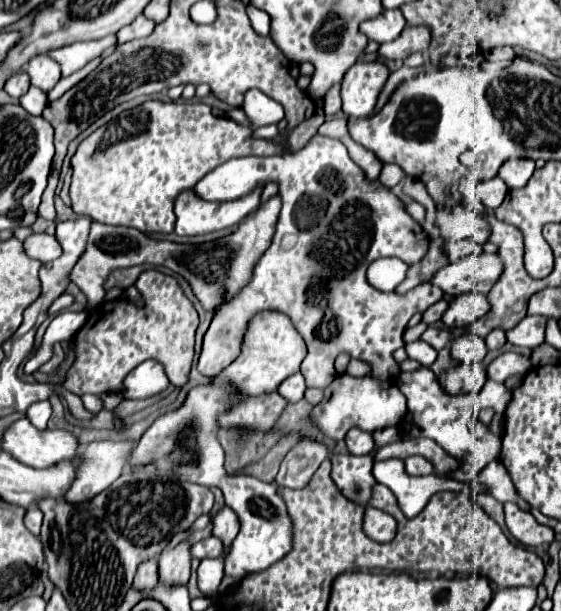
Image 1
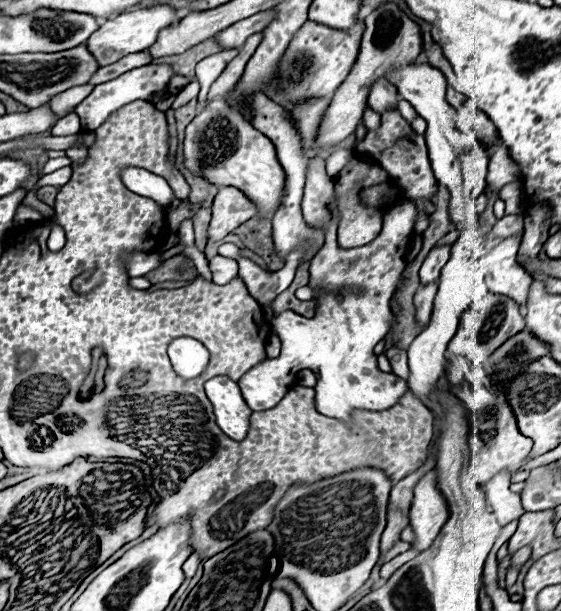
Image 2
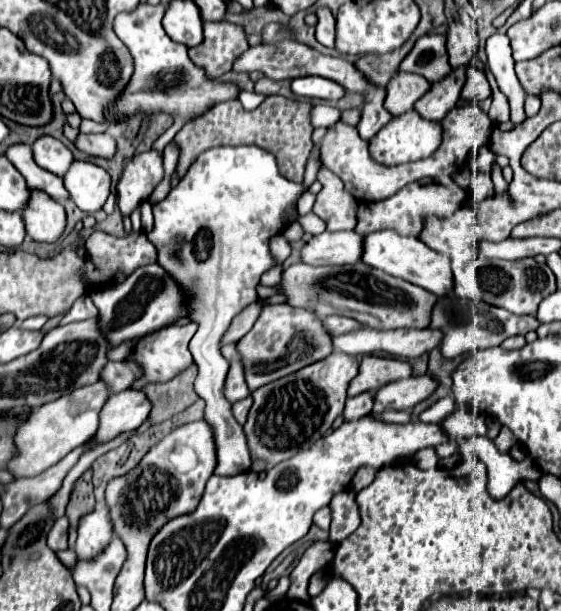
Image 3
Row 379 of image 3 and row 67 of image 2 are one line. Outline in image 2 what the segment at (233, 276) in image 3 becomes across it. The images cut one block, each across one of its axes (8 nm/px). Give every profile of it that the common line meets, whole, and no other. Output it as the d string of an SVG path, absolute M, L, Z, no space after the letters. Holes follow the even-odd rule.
M222 50L222 52L210 54L210 56L206 56L204 60L198 62L198 66L196 66L196 80L200 82L200 96L198 96L198 102L200 104L204 104L210 86L216 82L216 78L224 72L226 64L236 54L238 54L238 50Z

